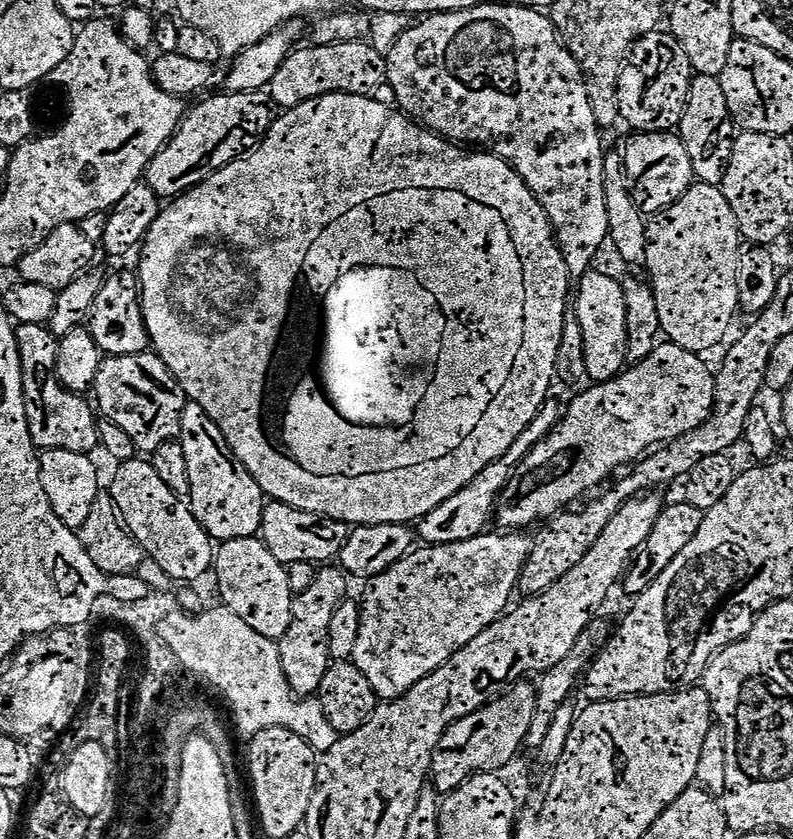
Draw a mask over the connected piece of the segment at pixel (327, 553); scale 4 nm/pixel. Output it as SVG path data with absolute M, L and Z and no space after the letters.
M272 502L264 509L264 527L262 539L264 545L285 566L292 564L323 565L339 557L344 545L348 543L349 525L342 520L327 520L324 516L315 516L312 512L303 512L289 504Z

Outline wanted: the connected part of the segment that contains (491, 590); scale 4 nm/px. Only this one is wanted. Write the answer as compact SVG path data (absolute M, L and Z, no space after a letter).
M486 532L457 544L429 546L421 552L409 551L403 560L371 581L376 625L368 640L368 652L357 651L354 663L366 678L370 678L370 686L374 686L381 701L398 700L427 676L437 675L452 656L473 644L483 631L508 612L513 603L512 591L528 566L533 539L522 532L500 533L504 534Z

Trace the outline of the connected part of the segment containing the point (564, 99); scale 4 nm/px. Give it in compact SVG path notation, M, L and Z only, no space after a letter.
M490 2L481 8L467 8L464 11L464 26L458 30L458 34L454 36L454 40L452 40L452 44L448 46L446 52L440 52L436 44L430 44L430 46L418 46L416 52L410 50L408 58L398 58L395 50L389 47L386 52L386 59L388 62L387 87L392 88L393 94L396 95L396 100L400 103L397 104L399 111L419 122L429 132L435 132L436 135L444 137L445 140L457 146L475 146L477 149L487 150L491 155L499 156L503 163L511 166L523 178L524 184L534 193L539 204L543 206L544 212L552 223L558 247L562 249L566 256L571 255L571 250L574 249L580 254L586 254L586 256L580 257L577 266L576 264L573 265L570 270L573 277L582 278L586 276L593 267L592 262L596 258L595 253L603 244L607 243L611 235L609 230L609 208L606 206L605 192L608 173L606 152L604 156L604 144L600 141L602 130L596 125L594 110L590 106L590 98L588 97L588 85L585 83L584 74L580 70L580 63L564 47L564 42L560 39L559 32L552 25L551 19L540 10L519 6L507 8L504 4Z

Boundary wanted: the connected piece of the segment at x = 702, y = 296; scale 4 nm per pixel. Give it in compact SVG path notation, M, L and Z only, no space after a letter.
M693 183L692 188L678 202L674 202L670 207L665 208L662 212L655 213L654 219L648 224L648 249L644 252L644 264L648 272L652 275L650 285L655 292L657 308L660 312L660 330L661 333L671 343L682 346L682 350L690 350L697 354L705 354L711 348L716 348L724 340L724 335L732 328L732 319L738 316L740 309L740 294L742 289L742 281L740 282L740 244L742 245L742 237L740 227L738 226L738 218L734 214L734 210L730 210L730 202L726 202L723 187L714 184Z

